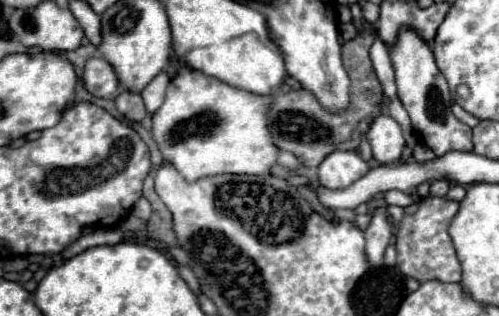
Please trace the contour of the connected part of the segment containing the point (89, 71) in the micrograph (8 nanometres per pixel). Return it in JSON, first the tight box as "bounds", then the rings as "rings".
{"bounds":[82,56,120,98],"rings":[[[100,56],[88,58],[88,62],[84,66],[82,82],[84,82],[84,88],[98,98],[114,98],[120,92],[118,78],[116,78],[112,66]]]}

